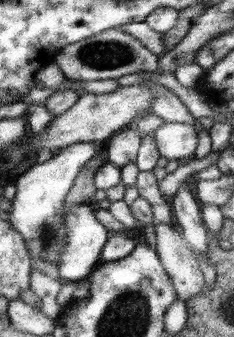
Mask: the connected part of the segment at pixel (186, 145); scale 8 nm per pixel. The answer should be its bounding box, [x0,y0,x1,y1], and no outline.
[153,121,198,160]

